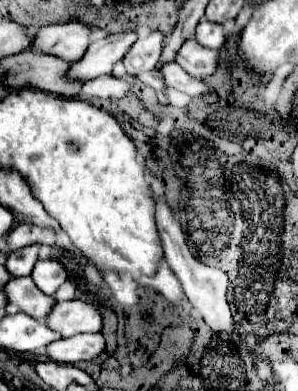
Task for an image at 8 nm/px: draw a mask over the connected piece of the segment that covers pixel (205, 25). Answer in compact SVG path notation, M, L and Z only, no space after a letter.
M202 19L196 27L196 41L202 45L202 47L210 47L210 49L218 49L224 45L226 41L226 35L222 31L222 25L218 23L210 23L206 19Z

